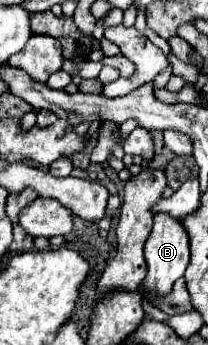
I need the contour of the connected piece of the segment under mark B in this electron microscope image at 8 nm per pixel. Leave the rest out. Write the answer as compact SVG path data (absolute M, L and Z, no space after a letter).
M158 212L154 216L154 228L152 228L152 234L148 236L146 246L144 246L144 258L146 258L146 264L148 264L148 272L146 272L146 278L142 280L138 292L142 294L144 302L154 306L156 298L170 294L174 282L178 278L182 278L182 274L184 274L186 266L188 266L188 260L190 260L188 234L184 232L182 224L174 216L162 214L162 212Z

